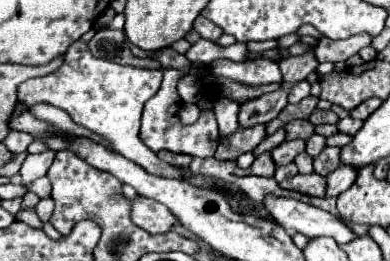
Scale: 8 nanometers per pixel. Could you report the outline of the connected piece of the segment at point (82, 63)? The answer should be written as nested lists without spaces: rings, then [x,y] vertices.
[[[75,41],[67,49],[67,53],[63,57],[63,65],[57,71],[53,71],[45,77],[29,79],[17,87],[17,101],[27,105],[27,107],[33,107],[39,103],[49,103],[53,107],[59,107],[59,109],[67,111],[69,117],[77,125],[109,139],[117,153],[121,153],[123,157],[127,157],[133,163],[137,163],[139,167],[143,167],[147,173],[167,177],[167,179],[183,179],[183,181],[189,181],[191,185],[201,187],[201,189],[223,191],[233,209],[237,209],[241,213],[257,215],[259,219],[273,221],[269,211],[265,211],[263,205],[245,201],[241,197],[241,191],[235,185],[229,185],[229,183],[225,183],[217,177],[211,177],[211,175],[201,175],[201,173],[193,173],[189,169],[173,167],[169,163],[163,163],[153,151],[147,151],[145,143],[137,137],[139,135],[139,121],[141,121],[141,111],[143,111],[145,101],[151,95],[155,95],[155,91],[159,89],[161,75],[163,73],[159,69],[139,69],[139,67],[119,65],[119,63],[113,63],[107,59],[97,59],[91,55],[87,43]]]

